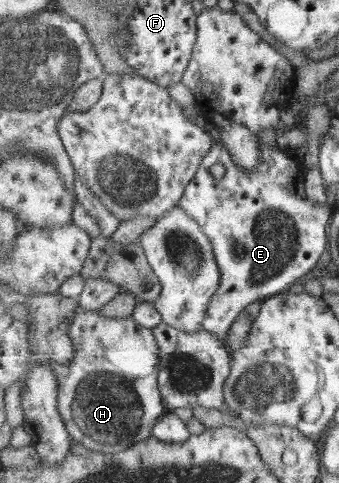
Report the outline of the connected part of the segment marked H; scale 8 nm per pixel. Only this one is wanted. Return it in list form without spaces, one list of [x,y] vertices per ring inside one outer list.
[[[80,304],[76,308],[76,313],[72,316],[69,321],[71,325],[71,339],[73,339],[73,347],[75,347],[73,365],[67,366],[63,372],[59,372],[59,413],[61,413],[62,419],[65,421],[67,430],[71,433],[73,440],[76,443],[85,445],[88,450],[103,451],[112,454],[112,452],[118,452],[134,446],[142,440],[147,440],[153,435],[154,426],[158,423],[160,418],[168,411],[166,409],[166,404],[162,398],[162,392],[159,389],[159,370],[161,363],[161,358],[159,358],[159,346],[155,336],[153,336],[152,329],[139,326],[136,320],[132,317],[108,317],[103,316],[100,309],[86,309]]]

